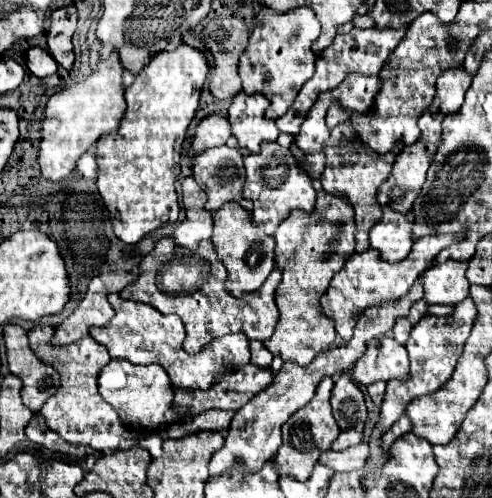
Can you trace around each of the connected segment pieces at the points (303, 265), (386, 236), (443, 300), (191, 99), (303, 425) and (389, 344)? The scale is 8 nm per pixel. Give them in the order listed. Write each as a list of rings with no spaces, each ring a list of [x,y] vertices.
[[[325,190],[317,192],[313,212],[293,210],[289,218],[279,224],[275,232],[275,262],[283,270],[283,280],[277,288],[275,302],[281,318],[275,334],[265,342],[271,354],[307,366],[319,352],[331,348],[337,336],[335,322],[323,314],[319,298],[327,292],[335,272],[339,272],[355,252],[355,230],[355,210],[351,202],[341,194],[329,194]]]
[[[383,206],[383,218],[371,228],[369,242],[375,250],[381,252],[381,258],[387,262],[399,262],[415,244],[413,232],[413,212],[399,214],[391,206]]]
[[[445,260],[437,262],[423,272],[423,290],[427,304],[445,304],[453,306],[467,298],[467,260]]]
[[[181,44],[175,50],[157,52],[125,90],[127,112],[119,132],[97,142],[97,188],[109,208],[115,234],[125,244],[137,244],[145,234],[179,216],[175,182],[181,172],[181,144],[199,108],[207,74],[209,62],[203,50]]]
[[[325,376],[317,390],[315,390],[315,396],[311,398],[311,402],[307,406],[303,406],[301,410],[297,410],[285,424],[283,424],[283,444],[277,452],[277,456],[273,458],[273,466],[277,468],[279,474],[289,474],[297,480],[307,480],[313,472],[313,466],[319,458],[319,454],[311,454],[313,450],[319,450],[319,452],[327,452],[333,444],[333,440],[339,436],[339,426],[333,418],[333,412],[331,412],[331,390],[333,390],[333,378],[331,376]]]
[[[385,336],[367,342],[367,352],[355,362],[353,380],[361,386],[369,386],[379,380],[407,380],[409,356],[407,348],[393,338]]]

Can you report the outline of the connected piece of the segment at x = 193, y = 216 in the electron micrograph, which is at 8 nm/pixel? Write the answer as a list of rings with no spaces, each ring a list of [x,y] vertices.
[[[187,176],[183,180],[181,190],[183,190],[185,220],[177,226],[177,230],[173,232],[173,238],[175,238],[175,244],[195,250],[201,240],[211,238],[213,216],[209,210],[205,210],[207,192],[193,180],[193,176]]]

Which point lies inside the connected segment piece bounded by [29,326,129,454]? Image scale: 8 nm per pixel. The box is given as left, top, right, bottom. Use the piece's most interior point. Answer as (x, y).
(77, 413)

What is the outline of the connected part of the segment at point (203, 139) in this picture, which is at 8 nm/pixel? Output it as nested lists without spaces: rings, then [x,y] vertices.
[[[219,114],[207,116],[197,126],[197,132],[195,132],[195,138],[193,138],[193,150],[199,154],[199,152],[205,152],[207,148],[221,146],[221,144],[227,142],[229,136],[231,136],[231,128],[229,128],[227,118],[219,116]]]

